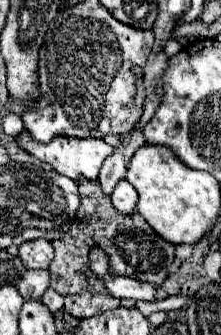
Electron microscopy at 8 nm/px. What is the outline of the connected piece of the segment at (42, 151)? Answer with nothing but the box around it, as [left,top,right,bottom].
[29,137,113,181]

